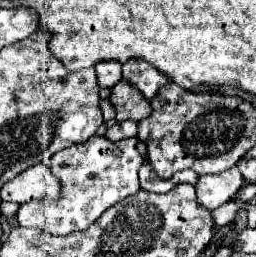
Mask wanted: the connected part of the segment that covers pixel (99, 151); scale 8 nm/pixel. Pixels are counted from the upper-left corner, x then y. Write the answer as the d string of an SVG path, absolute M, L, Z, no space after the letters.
M92 135L90 141L86 143L78 143L64 151L54 153L48 159L48 167L62 183L62 197L56 205L40 201L20 205L16 213L18 225L36 227L50 235L68 235L72 231L88 229L108 207L140 191L138 171L142 167L144 157L138 153L136 143L138 143L136 137L110 141L106 137Z

